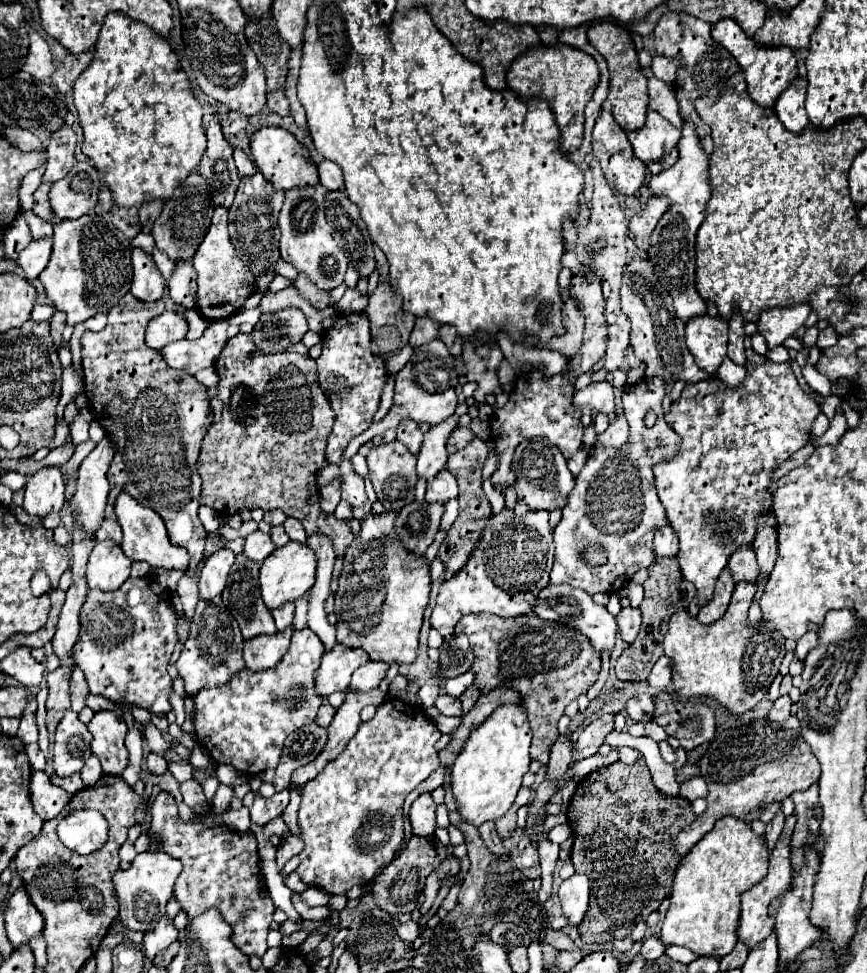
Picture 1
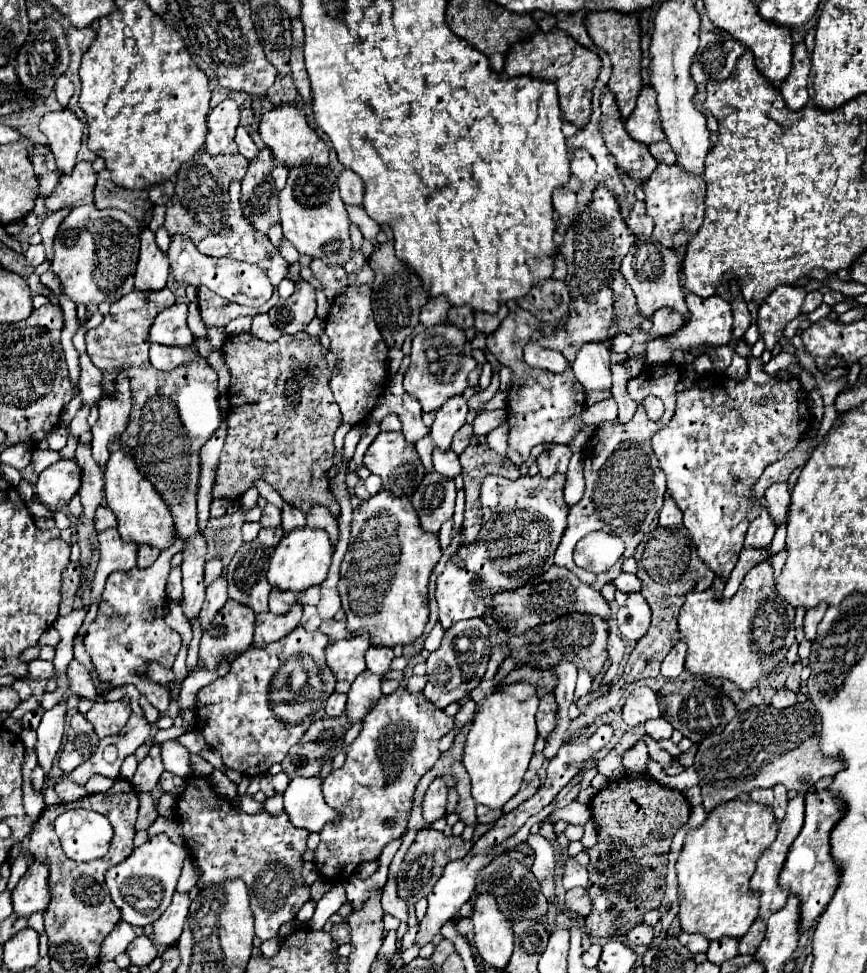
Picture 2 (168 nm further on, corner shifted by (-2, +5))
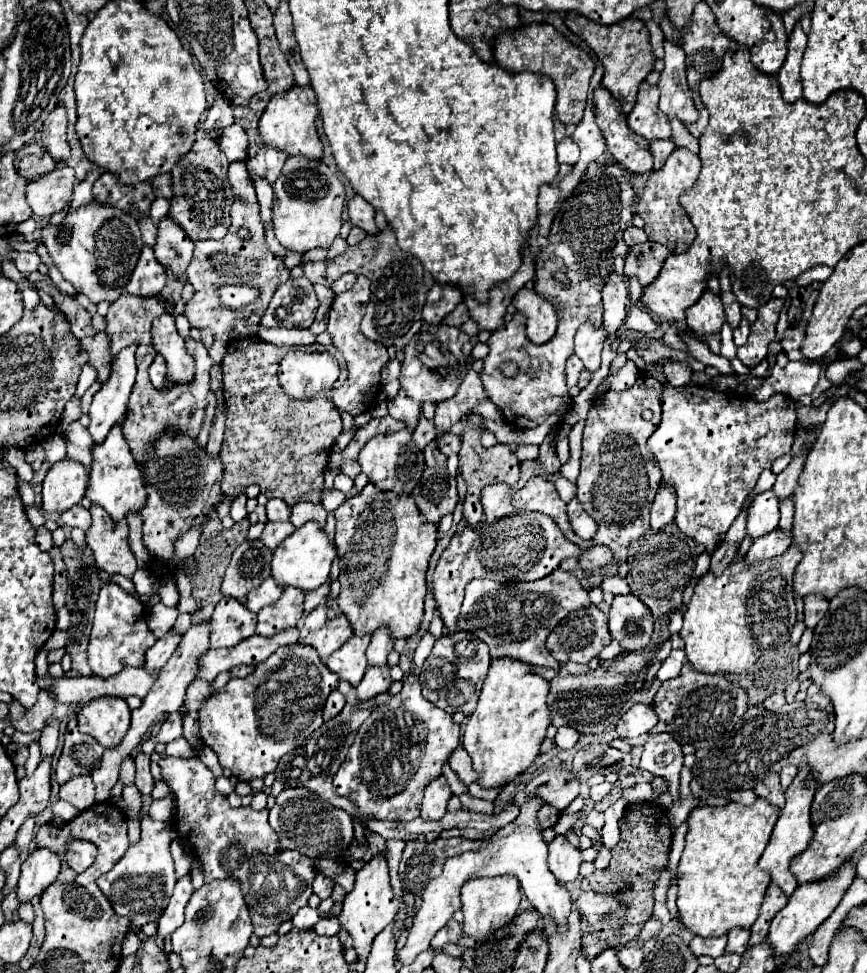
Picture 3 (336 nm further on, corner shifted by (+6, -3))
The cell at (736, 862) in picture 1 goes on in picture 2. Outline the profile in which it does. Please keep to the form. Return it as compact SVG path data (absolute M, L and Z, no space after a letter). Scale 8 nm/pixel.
M730 800L708 812L706 822L688 832L678 856L678 900L680 928L688 934L702 934L708 940L722 936L742 938L756 920L758 900L750 894L748 882L762 852L774 842L778 824L772 808L756 802Z

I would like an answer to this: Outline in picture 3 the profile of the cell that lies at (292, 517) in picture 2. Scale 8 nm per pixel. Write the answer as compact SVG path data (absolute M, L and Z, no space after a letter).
M268 500L266 510L268 510L268 520L270 522L288 520L288 516L290 516L290 506L286 506L284 500Z

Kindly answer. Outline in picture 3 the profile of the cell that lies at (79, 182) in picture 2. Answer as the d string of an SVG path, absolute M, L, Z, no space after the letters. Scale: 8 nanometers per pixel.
M58 166L50 174L42 178L28 180L26 186L26 200L38 218L50 218L52 214L60 212L70 200L74 186L78 184L72 168Z

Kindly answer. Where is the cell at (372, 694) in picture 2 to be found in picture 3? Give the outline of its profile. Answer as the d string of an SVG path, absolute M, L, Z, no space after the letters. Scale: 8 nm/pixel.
M384 664L380 668L368 668L362 682L356 686L356 692L360 696L360 700L370 700L382 692L386 692L390 688L392 680L390 680L390 666Z

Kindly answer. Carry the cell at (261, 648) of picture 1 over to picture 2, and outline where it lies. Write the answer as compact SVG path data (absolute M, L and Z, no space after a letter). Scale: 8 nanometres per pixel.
M300 602L288 614L282 614L282 616L276 616L272 612L258 614L252 646L254 648L266 648L270 642L284 638L288 632L292 632L296 626L300 626L300 616L302 616L302 604Z

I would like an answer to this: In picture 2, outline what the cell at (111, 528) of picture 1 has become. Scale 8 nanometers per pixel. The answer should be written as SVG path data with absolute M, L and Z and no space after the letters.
M100 506L100 508L96 510L96 530L98 530L98 532L104 532L104 530L116 528L116 526L118 526L118 520L116 520L114 512L112 512L110 508Z

